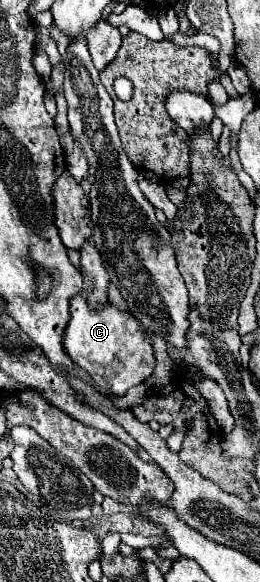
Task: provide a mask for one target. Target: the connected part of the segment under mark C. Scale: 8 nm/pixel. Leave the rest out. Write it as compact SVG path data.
M78 292L70 300L70 316L64 332L64 348L98 386L112 390L116 396L124 396L128 388L142 384L154 372L154 348L130 312L120 312L112 302L108 302L104 310L88 310L88 298L84 298L84 292Z

